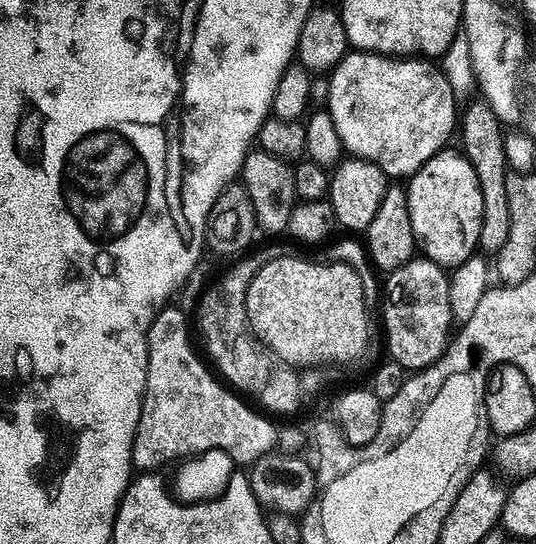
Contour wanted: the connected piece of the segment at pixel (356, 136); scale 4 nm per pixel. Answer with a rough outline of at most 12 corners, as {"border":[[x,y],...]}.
{"border":[[350,52],[328,75],[342,147],[405,180],[450,145],[440,65]]}

